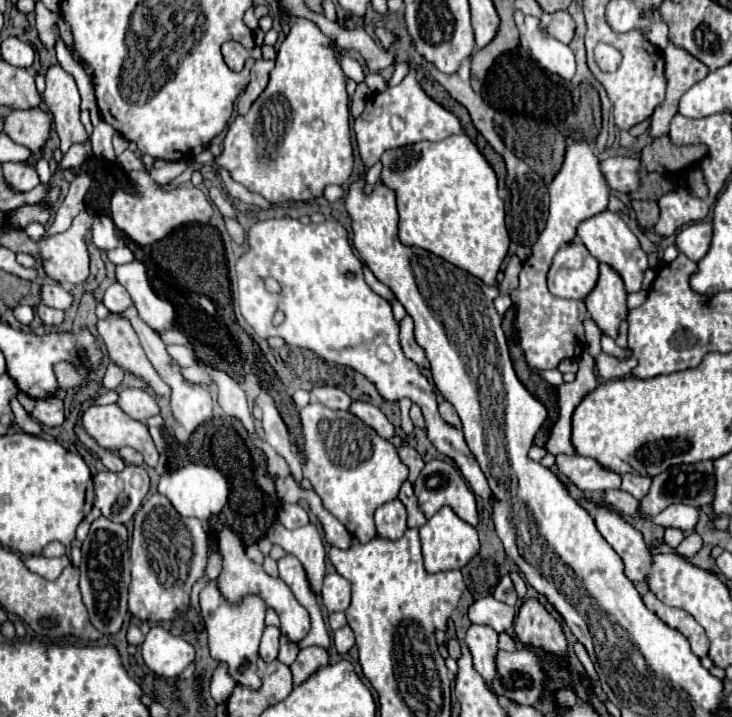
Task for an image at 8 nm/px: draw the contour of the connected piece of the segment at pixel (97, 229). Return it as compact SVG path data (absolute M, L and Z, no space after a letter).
M97 216L93 222L93 242L101 250L111 250L119 246L119 238L115 236L115 224L109 216Z

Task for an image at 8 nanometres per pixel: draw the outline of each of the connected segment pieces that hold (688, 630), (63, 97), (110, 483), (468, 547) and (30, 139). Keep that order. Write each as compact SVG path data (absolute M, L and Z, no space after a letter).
M647 592L643 596L643 602L647 602L647 608L651 612L655 612L669 628L679 630L691 644L691 652L699 658L707 656L709 650L709 640L705 636L705 630L695 622L695 618L691 614L687 614L685 610L679 608L671 608L667 604L663 604L653 592Z
M51 66L47 70L45 82L47 88L43 92L43 102L53 116L53 128L59 134L60 150L64 156L71 144L85 144L89 140L89 134L79 120L81 96L73 76L61 66Z
M125 466L121 472L97 472L93 482L93 504L107 520L117 524L127 524L149 492L149 476L143 466Z
M443 506L435 516L427 520L425 526L419 528L421 546L423 546L423 558L425 558L425 570L429 574L463 568L479 550L479 538L471 524L463 522L449 506Z
M13 108L3 120L3 132L15 142L29 148L33 154L39 154L49 136L51 120L41 108L19 110Z

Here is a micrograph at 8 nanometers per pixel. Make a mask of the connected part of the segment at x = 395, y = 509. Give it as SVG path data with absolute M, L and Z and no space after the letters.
M399 500L379 506L375 510L375 526L377 526L377 536L389 538L389 540L399 540L407 530L405 506Z

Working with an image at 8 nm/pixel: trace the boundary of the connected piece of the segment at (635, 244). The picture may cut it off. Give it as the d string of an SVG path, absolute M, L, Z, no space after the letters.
M605 210L605 212L581 222L577 228L577 236L581 238L581 242L587 246L587 250L591 252L591 256L597 262L609 264L621 276L627 292L641 290L641 280L647 270L647 254L641 250L639 240L635 238L635 234L629 230L629 226L623 222L623 218L619 214Z

